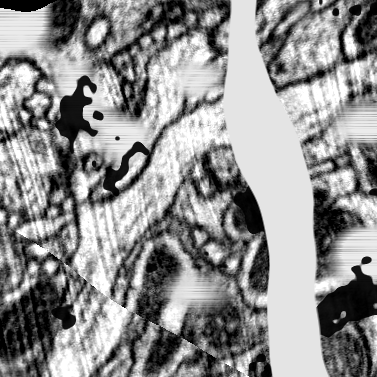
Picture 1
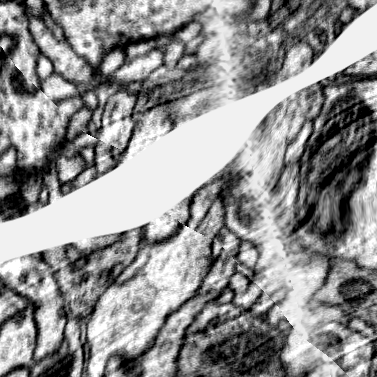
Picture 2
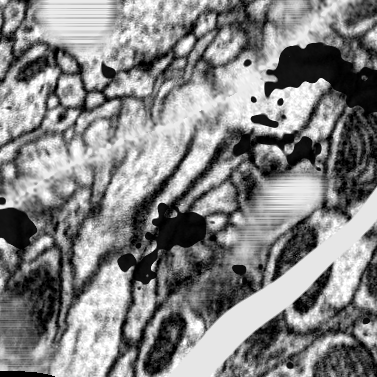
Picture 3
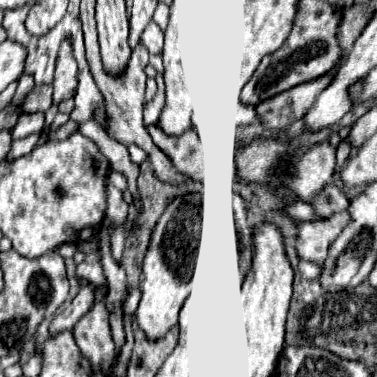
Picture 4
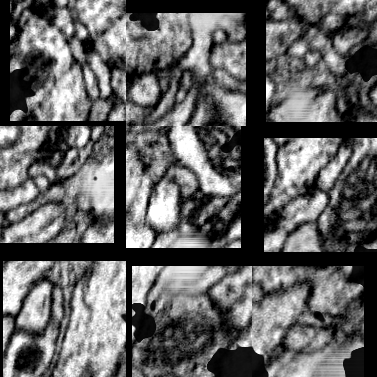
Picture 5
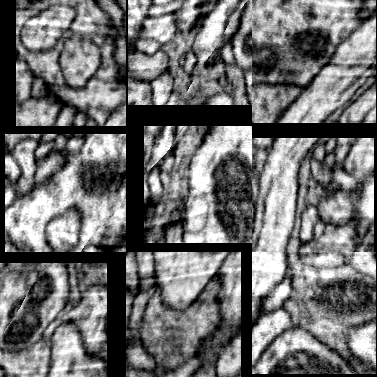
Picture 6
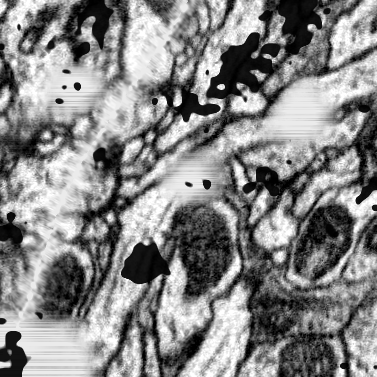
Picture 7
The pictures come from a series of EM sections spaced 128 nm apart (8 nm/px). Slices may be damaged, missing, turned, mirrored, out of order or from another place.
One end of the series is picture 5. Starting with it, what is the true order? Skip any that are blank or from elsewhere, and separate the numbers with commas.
5, 2, 3, 1, 7, 4, 6

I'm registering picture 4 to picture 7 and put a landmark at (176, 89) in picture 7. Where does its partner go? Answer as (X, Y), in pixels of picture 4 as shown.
(147, 107)

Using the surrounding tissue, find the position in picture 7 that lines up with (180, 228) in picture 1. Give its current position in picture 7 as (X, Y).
(225, 218)

